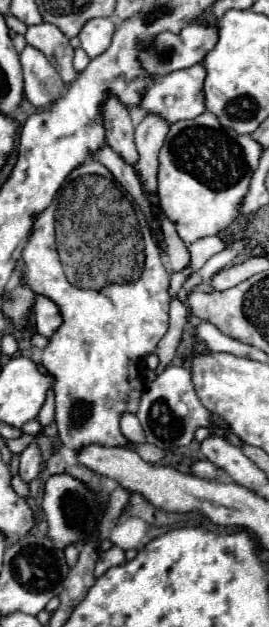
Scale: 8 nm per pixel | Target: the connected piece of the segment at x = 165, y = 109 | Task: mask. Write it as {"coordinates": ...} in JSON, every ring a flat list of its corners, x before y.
{"coordinates":[[195,64,187,70,177,70,171,72,159,80,155,80,141,96,139,108,145,110,147,114,159,114,167,124,175,124,179,120,193,120,199,114,205,112,203,104,203,80,205,80,205,68,201,64]]}

